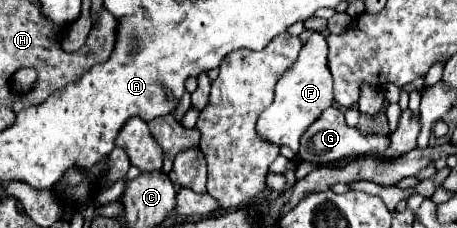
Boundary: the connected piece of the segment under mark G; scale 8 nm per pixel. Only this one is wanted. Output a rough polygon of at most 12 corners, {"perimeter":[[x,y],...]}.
{"perimeter":[[329,107],[301,137],[299,157],[331,163],[381,155],[386,135],[363,135]]}

